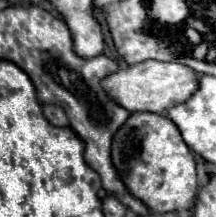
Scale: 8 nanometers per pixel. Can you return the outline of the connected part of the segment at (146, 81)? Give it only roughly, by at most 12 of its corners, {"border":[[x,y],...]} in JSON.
{"border":[[146,60],[102,80],[130,112],[166,114],[198,90],[178,62]]}

